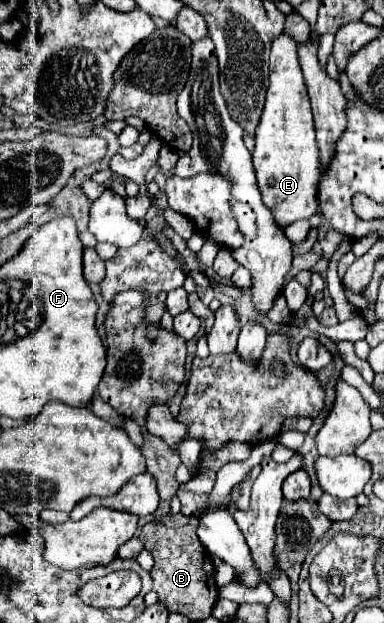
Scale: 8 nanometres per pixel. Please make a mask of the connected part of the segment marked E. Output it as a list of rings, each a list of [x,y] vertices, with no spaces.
[[[281,34],[273,40],[271,48],[271,74],[269,74],[269,88],[265,96],[265,108],[259,118],[259,124],[255,128],[255,150],[253,156],[253,168],[257,186],[263,198],[263,204],[271,210],[275,224],[285,230],[289,224],[297,220],[309,220],[317,212],[317,180],[319,180],[319,148],[315,140],[315,128],[313,128],[313,114],[311,104],[307,96],[307,86],[303,80],[303,72],[297,60],[297,42],[289,38],[287,34]]]

